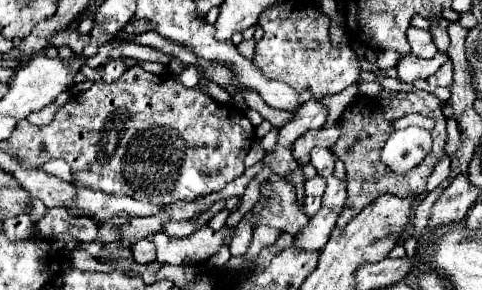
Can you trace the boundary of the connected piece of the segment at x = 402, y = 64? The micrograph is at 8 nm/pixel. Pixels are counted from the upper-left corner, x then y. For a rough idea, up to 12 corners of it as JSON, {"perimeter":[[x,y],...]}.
{"perimeter":[[438,52],[432,60],[406,54],[398,60],[398,80],[414,82],[432,76],[446,54]]}

